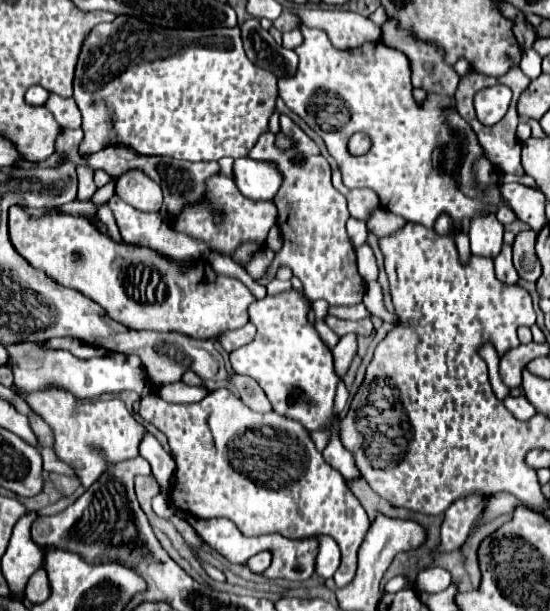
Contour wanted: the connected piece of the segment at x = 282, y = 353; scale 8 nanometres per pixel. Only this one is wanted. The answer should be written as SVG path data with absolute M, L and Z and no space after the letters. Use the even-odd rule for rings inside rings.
M296 290L278 296L266 296L250 306L250 320L256 324L256 338L230 354L234 372L252 376L266 392L274 412L294 418L309 431L330 429L332 440L326 446L324 460L336 468L346 482L358 480L360 470L352 452L340 444L340 417L332 414L338 376L332 364L332 352L318 336L316 328L308 322L308 302Z

